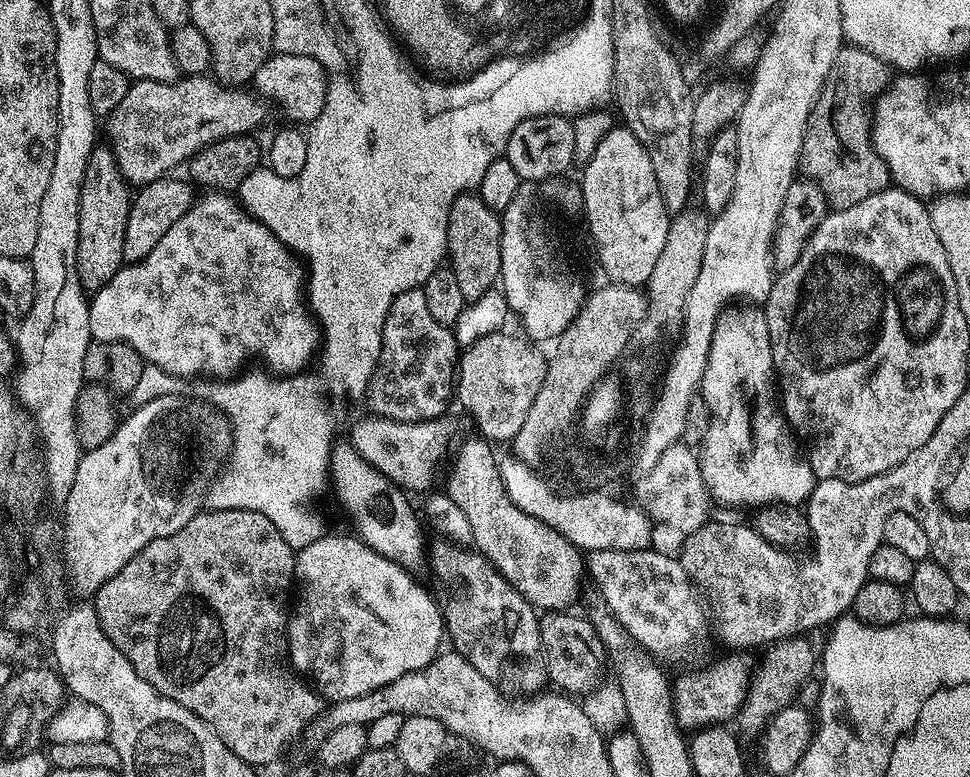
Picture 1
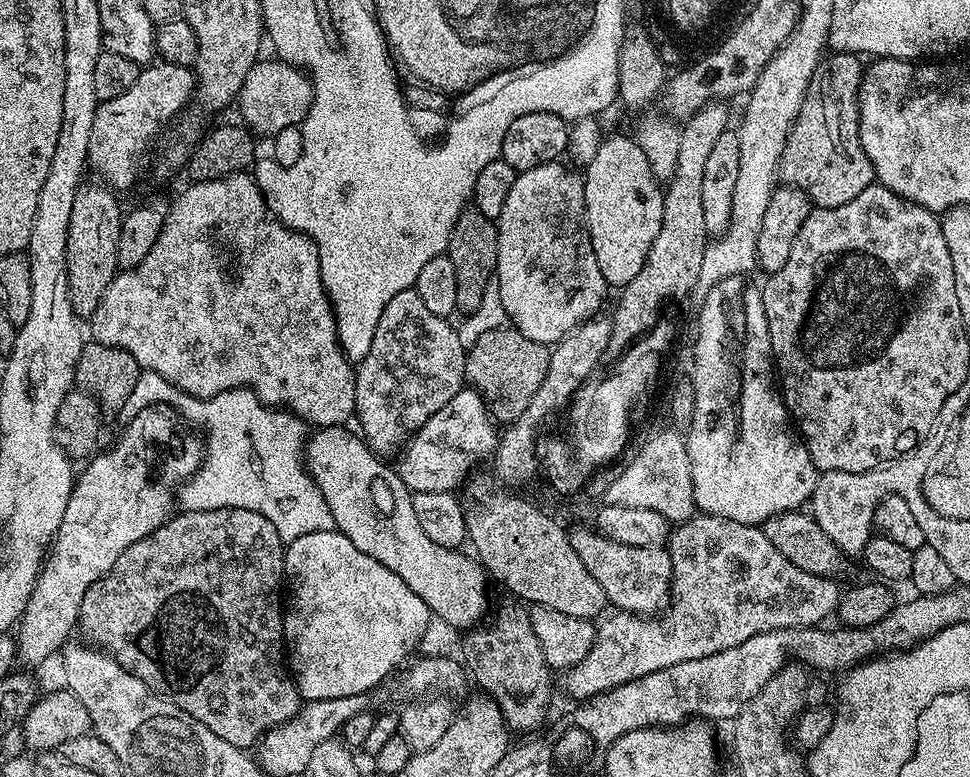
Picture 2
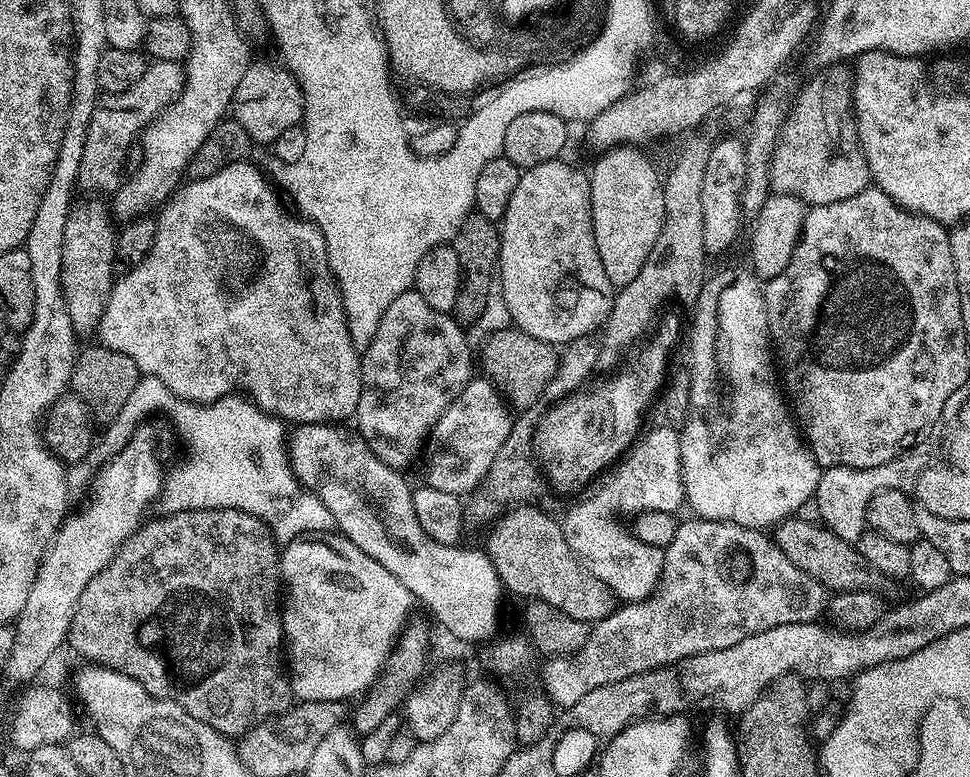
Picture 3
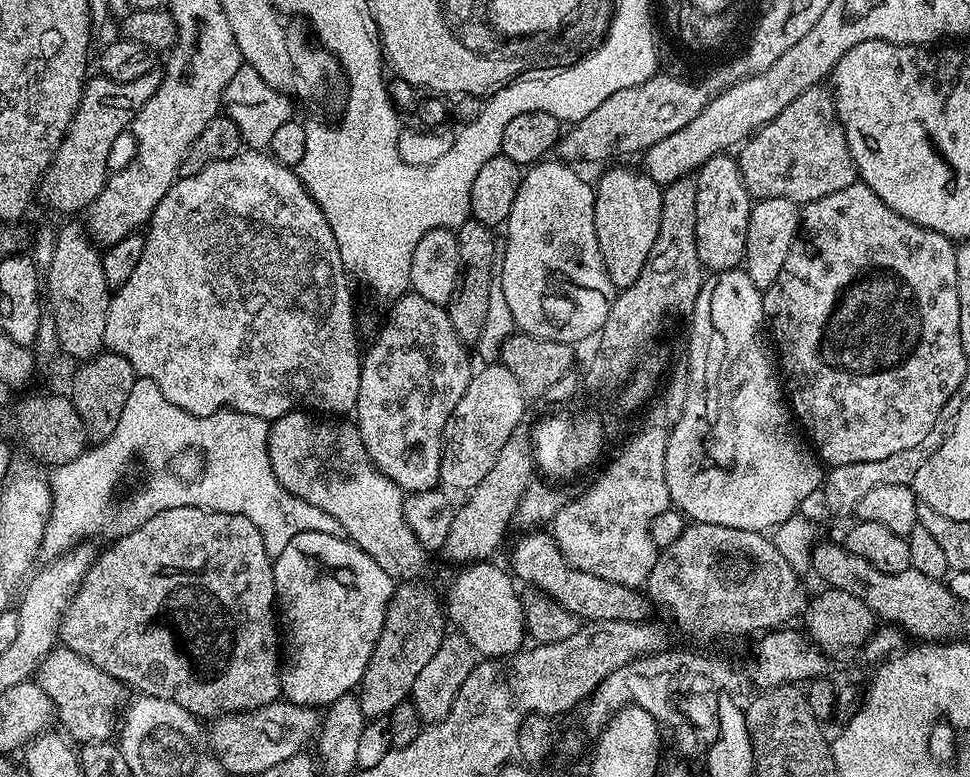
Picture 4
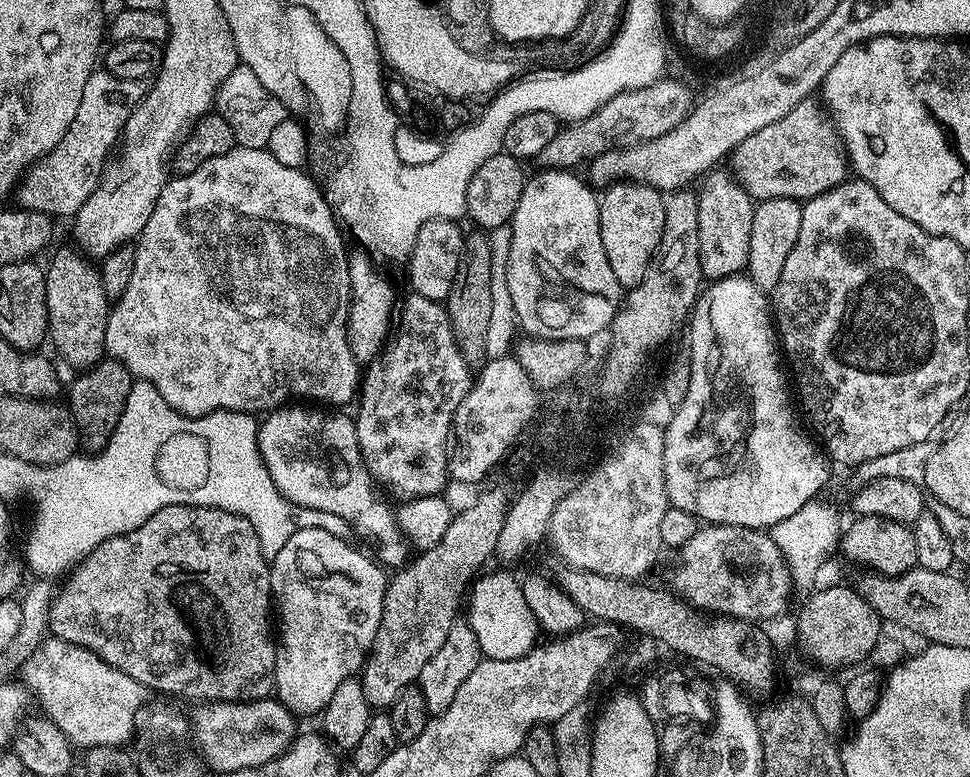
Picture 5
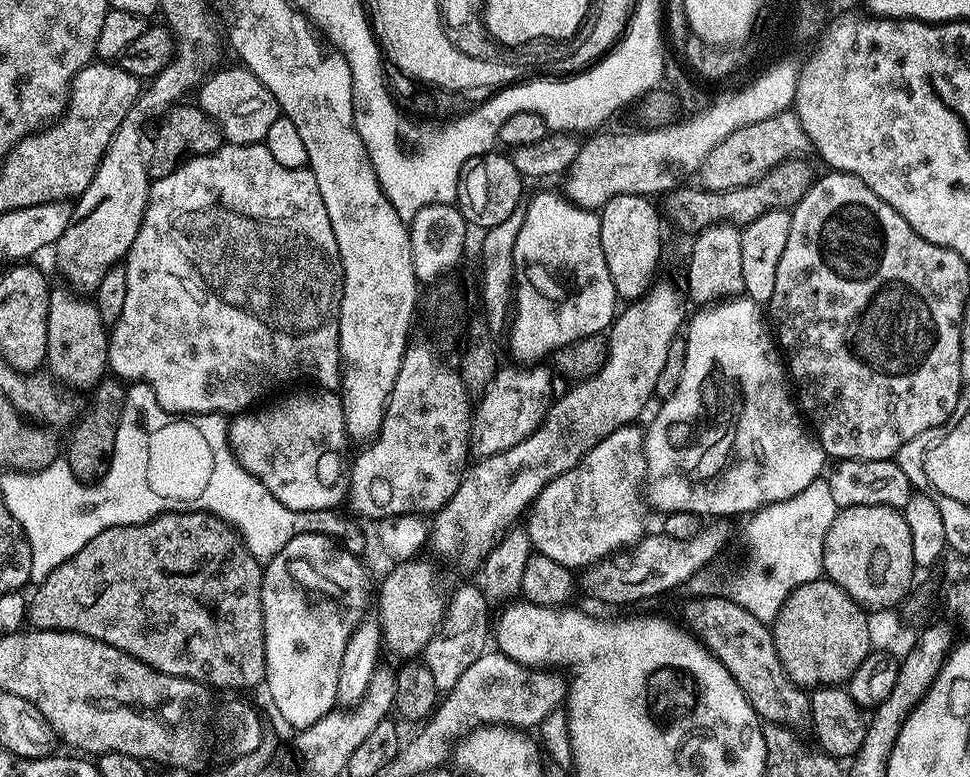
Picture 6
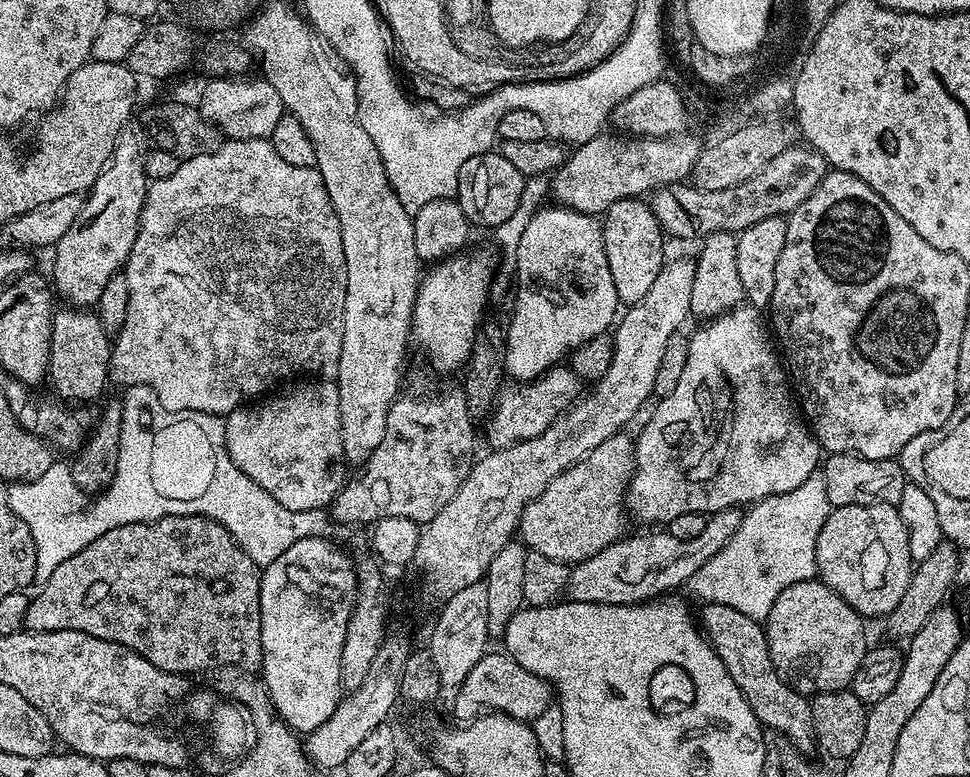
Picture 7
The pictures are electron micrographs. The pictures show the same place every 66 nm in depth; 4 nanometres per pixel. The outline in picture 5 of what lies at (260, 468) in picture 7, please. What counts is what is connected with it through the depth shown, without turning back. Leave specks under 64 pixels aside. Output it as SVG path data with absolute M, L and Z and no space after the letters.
M281 406L267 413L259 421L256 430L256 445L274 486L278 486L278 490L291 504L338 514L338 518L352 525L357 537L365 536L366 539L376 543L377 553L375 552L375 555L381 565L403 565L409 559L410 548L404 536L401 535L400 528L396 525L395 511L391 507L388 509L386 501L380 500L379 494L381 493L374 487L372 478L364 469L364 460L360 456L358 446L355 419L351 415L348 417L344 413L347 411L344 410L325 410L320 406L292 407Z

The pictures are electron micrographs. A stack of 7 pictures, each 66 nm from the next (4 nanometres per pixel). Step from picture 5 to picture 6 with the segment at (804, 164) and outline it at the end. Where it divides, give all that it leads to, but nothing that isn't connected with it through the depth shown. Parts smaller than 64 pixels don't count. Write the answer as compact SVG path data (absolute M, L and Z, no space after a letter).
M795 111L779 112L770 118L762 118L762 122L742 126L742 130L734 130L730 138L722 138L722 142L718 142L718 146L706 154L698 180L709 192L728 192L733 188L758 184L779 164L799 161L799 156L806 155L808 150L810 152L809 137Z

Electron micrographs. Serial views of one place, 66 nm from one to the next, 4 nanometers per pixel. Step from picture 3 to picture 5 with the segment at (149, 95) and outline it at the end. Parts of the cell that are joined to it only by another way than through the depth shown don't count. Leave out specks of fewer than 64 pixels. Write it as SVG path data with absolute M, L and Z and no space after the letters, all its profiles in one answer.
M103 70L93 72L92 77L86 82L86 90L82 90L82 102L78 102L78 114L74 114L74 122L70 126L70 130L66 130L62 142L58 142L58 146L54 146L54 150L50 150L32 164L19 181L14 192L14 198L16 196L17 202L20 203L17 205L29 212L44 212L53 218L75 217L82 202L86 202L86 198L90 198L90 194L94 194L94 190L104 174L106 161L109 159L108 151L112 147L112 151L117 147L132 110L140 103L145 91L145 85L141 81L123 80Z

